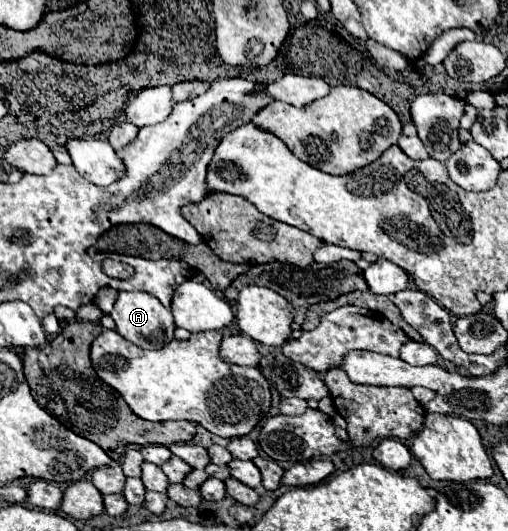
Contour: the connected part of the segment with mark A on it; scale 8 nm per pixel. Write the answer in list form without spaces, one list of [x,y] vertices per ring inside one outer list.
[[[121,291],[115,301],[115,309],[113,309],[111,317],[117,325],[117,331],[127,341],[131,341],[133,345],[137,345],[141,349],[163,349],[165,345],[169,345],[173,341],[175,323],[173,323],[171,311],[165,309],[159,299],[155,299],[153,295],[149,295],[145,291]]]

